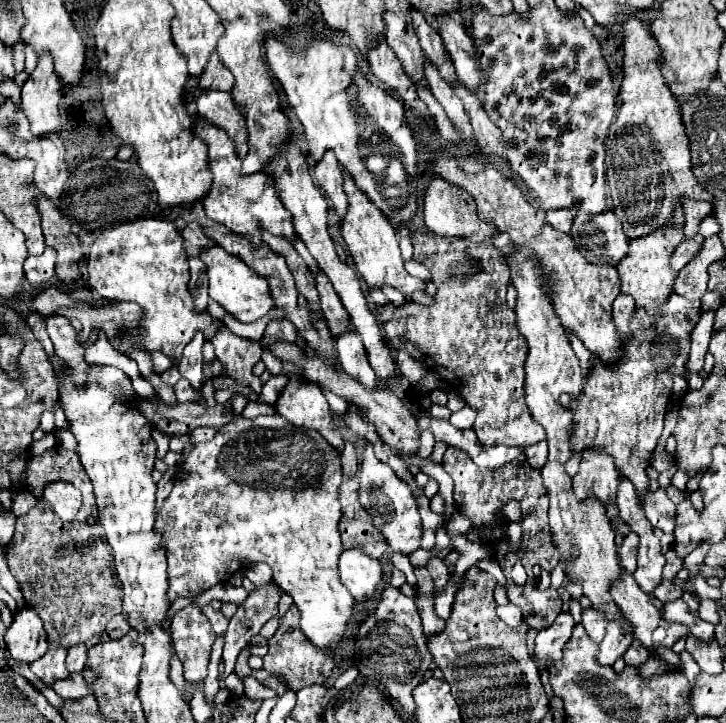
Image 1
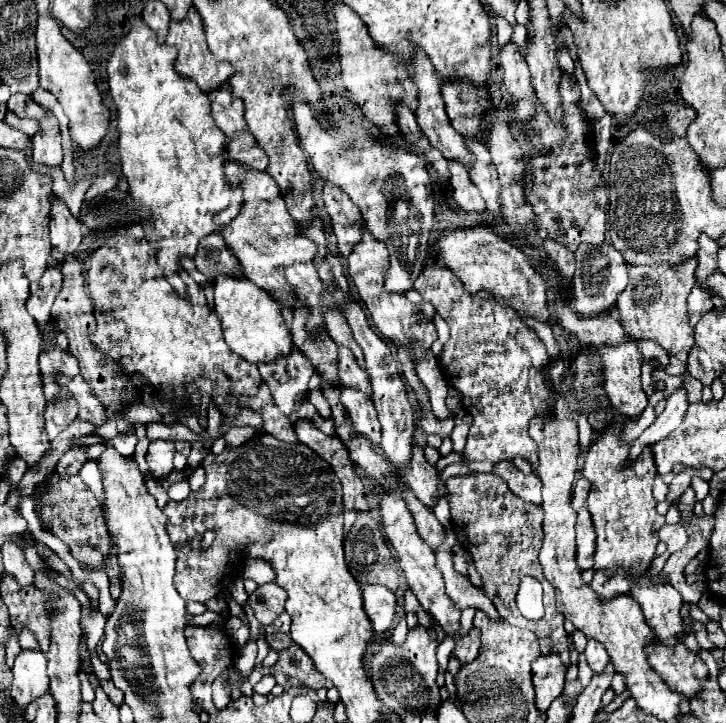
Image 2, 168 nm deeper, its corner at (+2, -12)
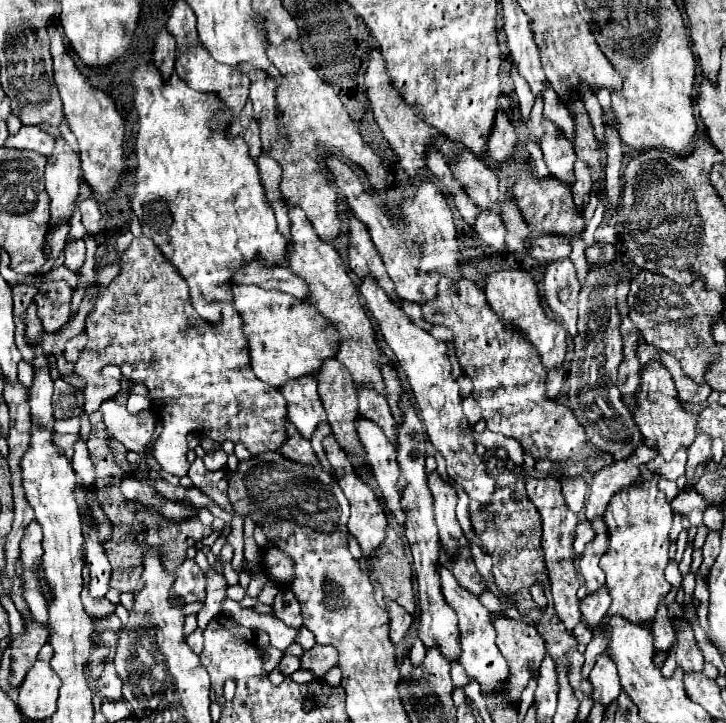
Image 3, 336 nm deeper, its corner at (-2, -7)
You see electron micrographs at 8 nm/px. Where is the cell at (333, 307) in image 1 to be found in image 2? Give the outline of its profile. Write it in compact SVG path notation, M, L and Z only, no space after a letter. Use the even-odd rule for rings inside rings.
M339 346L339 380L347 388L361 390L371 400L371 382L369 374L359 368L355 356L345 346Z

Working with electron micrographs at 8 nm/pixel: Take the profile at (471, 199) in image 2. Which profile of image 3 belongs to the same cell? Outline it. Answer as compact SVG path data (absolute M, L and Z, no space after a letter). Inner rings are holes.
M481 211L475 219L473 231L493 251L497 251L497 253L505 251L505 227L501 223L501 217L495 211Z

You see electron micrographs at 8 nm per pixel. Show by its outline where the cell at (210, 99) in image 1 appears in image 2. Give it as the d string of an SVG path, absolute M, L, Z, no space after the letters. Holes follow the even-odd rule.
M245 132L243 136L237 136L233 142L229 142L227 154L229 154L229 160L251 166L253 170L259 170L259 172L265 172L265 168L269 164L267 154L259 148L259 144L253 140L253 136L249 132Z

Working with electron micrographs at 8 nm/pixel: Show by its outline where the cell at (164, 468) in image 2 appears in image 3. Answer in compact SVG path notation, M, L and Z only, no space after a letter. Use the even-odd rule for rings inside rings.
M144 238L134 239L131 243L131 247L129 247L127 251L123 251L121 255L117 255L115 251L107 253L107 263L119 263L119 265L121 265L121 271L119 271L119 275L109 283L109 287L105 287L105 289L99 293L97 303L95 303L95 309L87 315L87 319L85 319L87 347L85 347L85 353L81 353L79 361L75 363L75 371L77 371L81 377L85 377L85 379L89 381L89 391L91 391L91 387L93 387L91 381L97 379L101 367L105 367L105 365L117 365L117 367L121 369L121 373L123 373L125 377L129 377L133 383L143 383L143 385L149 389L149 393L151 393L153 411L155 411L155 413L161 417L161 421L163 421L163 433L159 435L159 439L153 443L152 447L153 453L155 453L155 459L161 463L161 467L163 467L167 473L173 473L173 475L177 475L177 477L187 475L187 435L193 433L193 431L199 431L199 433L207 435L207 437L213 439L213 441L225 441L225 439L227 439L227 441L233 441L233 443L235 443L235 441L241 441L241 443L247 445L247 449L251 451L251 455L257 455L257 453L267 451L267 449L279 449L281 443L283 443L285 437L287 437L287 433L285 433L285 423L283 423L285 417L287 417L287 411L285 411L285 405L287 405L287 403L285 403L283 395L281 395L275 387L271 387L269 383L263 383L263 381L257 379L255 373L251 371L249 347L247 347L247 339L245 339L245 335L243 335L243 331L241 331L241 323L243 323L243 321L241 321L241 315L235 311L233 303L223 303L223 317L221 317L219 323L203 323L203 319L199 319L199 317L195 315L195 309L193 309L193 305L191 305L191 301L189 301L187 283L185 283L183 277L177 273L177 269L171 267L171 263L165 261L165 257L161 255L159 248L149 238L145 240Z

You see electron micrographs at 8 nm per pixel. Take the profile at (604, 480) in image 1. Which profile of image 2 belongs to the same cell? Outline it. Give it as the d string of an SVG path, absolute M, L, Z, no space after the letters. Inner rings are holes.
M587 506L579 510L577 516L577 562L581 572L593 568L593 554L595 554L595 528Z

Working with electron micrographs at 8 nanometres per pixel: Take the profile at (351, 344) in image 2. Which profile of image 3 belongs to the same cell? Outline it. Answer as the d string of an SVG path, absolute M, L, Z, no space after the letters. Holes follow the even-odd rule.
M379 365L383 371L383 383L385 383L385 397L389 407L397 407L399 405L399 395L401 395L401 383L395 375L395 371L391 369L391 365Z

